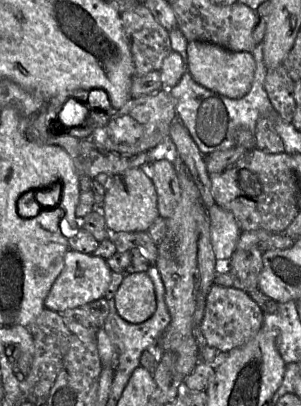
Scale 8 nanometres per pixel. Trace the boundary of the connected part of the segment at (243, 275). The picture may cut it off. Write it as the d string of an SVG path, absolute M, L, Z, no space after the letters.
M257 245L245 250L235 250L228 262L228 272L233 279L233 287L246 293L258 289L258 278L262 267L262 251Z

